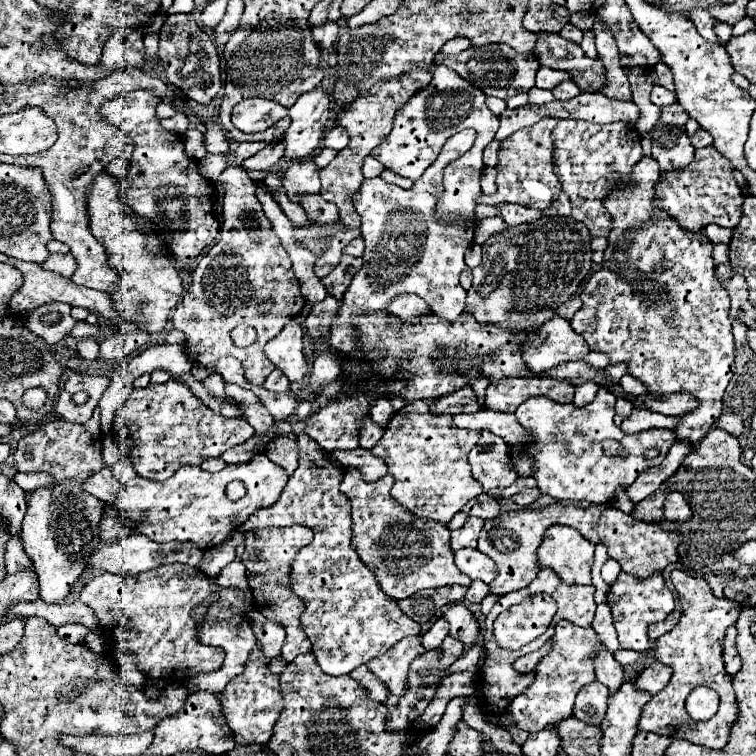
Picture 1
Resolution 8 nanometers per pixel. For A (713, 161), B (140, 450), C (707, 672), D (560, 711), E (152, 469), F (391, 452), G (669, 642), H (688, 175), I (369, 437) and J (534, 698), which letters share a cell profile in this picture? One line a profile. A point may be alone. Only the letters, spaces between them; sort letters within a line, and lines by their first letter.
A H
B E
C G
D J
F
I

